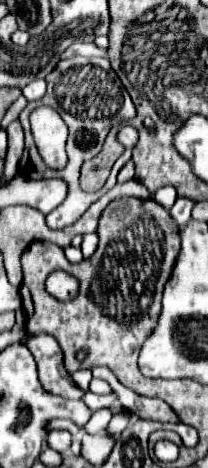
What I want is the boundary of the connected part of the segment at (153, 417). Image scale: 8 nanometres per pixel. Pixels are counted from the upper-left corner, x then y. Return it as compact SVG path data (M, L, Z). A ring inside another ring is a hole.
M94 367L92 375L98 379L108 381L108 385L112 387L112 391L116 393L118 401L130 409L138 419L146 419L146 421L170 421L170 423L178 423L178 417L172 413L172 407L160 399L150 399L150 397L142 397L136 395L132 389L122 387L122 383L114 377L114 373L110 373L108 367Z

